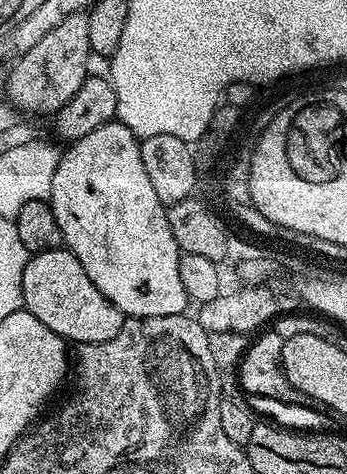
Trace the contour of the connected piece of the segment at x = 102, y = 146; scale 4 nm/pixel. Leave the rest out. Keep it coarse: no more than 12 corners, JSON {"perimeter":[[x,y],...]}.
{"perimeter":[[139,136],[73,140],[48,200],[65,250],[139,319],[183,314]]}

